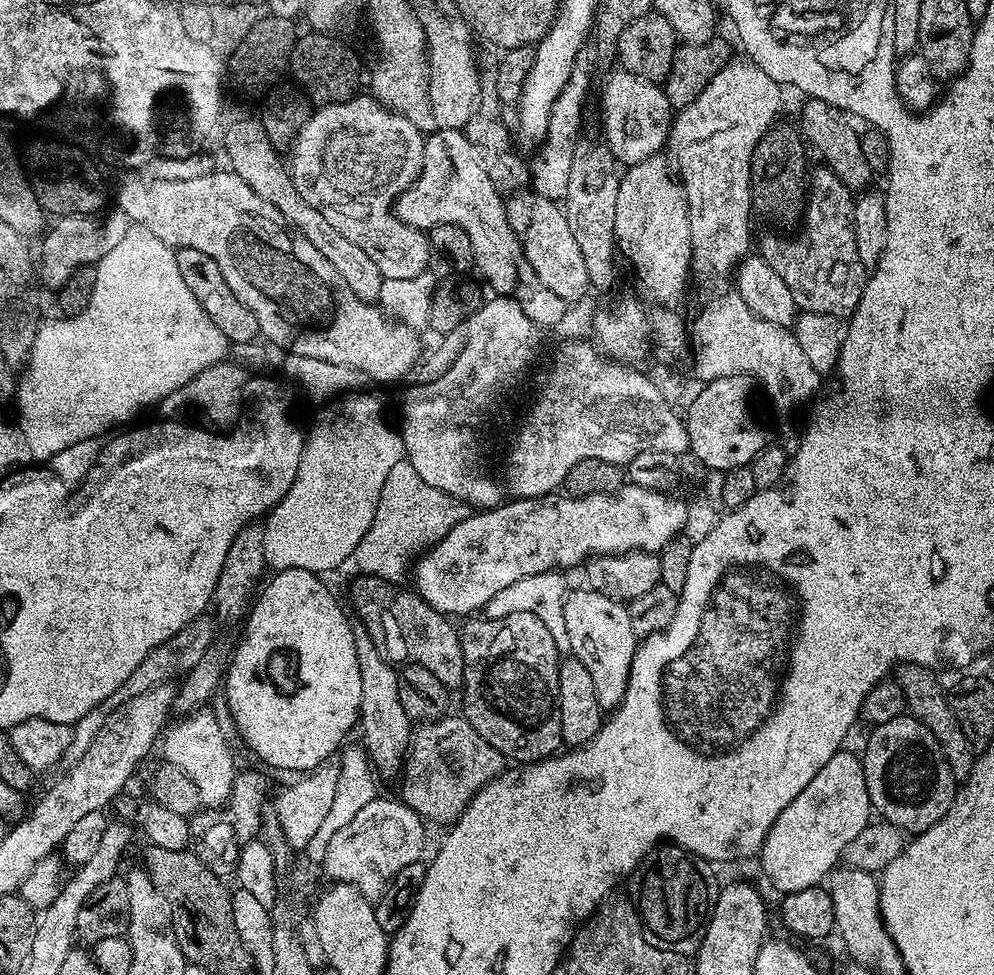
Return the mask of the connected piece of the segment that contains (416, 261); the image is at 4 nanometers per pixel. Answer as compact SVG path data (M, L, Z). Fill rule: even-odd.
M357 94L341 104L317 107L302 130L298 130L290 149L292 157L286 160L294 186L298 186L298 194L302 194L302 198L306 198L306 202L314 206L338 234L350 238L358 250L366 250L366 255L386 280L414 278L430 268L427 235L419 228L403 224L394 211L397 196L416 181L422 170L425 139L425 133L420 132L414 122L402 118L402 114L393 112L375 96Z

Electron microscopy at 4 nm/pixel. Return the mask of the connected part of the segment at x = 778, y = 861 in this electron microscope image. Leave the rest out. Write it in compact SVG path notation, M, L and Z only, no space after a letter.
M847 750L835 752L810 782L794 798L770 826L764 844L760 847L758 861L760 868L768 875L768 880L780 891L780 894L806 890L823 885L827 881L833 868L841 863L846 846L862 834L862 830L873 819L874 809L870 802L870 794L866 790L866 774L864 762L859 755L856 756Z

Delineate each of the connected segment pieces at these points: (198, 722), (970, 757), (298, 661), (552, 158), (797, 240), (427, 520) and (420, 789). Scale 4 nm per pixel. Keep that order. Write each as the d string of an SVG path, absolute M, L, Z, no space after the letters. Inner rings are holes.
M201 710L190 712L179 717L180 721L169 723L162 732L163 759L169 764L178 766L194 778L198 786L198 798L205 809L217 809L230 798L238 773L236 760L228 749L229 737L218 726L215 711Z
M901 662L894 669L894 678L902 686L905 709L915 720L922 722L922 726L926 726L926 730L930 730L930 734L934 734L934 738L950 766L952 777L958 782L963 782L968 779L973 766L976 765L977 753L966 738L966 734L962 734L962 726L958 726L958 718L954 718L952 701L946 692L944 696L944 688L936 681L936 674L933 669L924 664Z
M291 567L279 569L274 576L268 585L265 583L259 589L243 621L240 645L231 653L222 680L222 696L224 692L223 699L232 715L235 731L240 731L249 750L262 763L296 772L292 774L303 774L331 761L345 743L348 731L357 727L362 674L354 650L353 621L340 609L335 594L320 581L323 579L310 570Z
M585 41L574 58L574 66L571 67L570 78L562 93L555 99L551 107L550 122L547 123L547 134L544 135L544 143L541 144L539 158L530 164L530 184L532 190L539 196L548 200L561 201L570 184L570 171L573 165L573 152L579 141L580 126L582 124L582 106L586 100L596 60L600 53L595 48L593 41Z
M819 167L813 172L811 169L810 172L810 187L806 192L802 223L799 225L798 231L792 234L797 234L797 236L792 236L789 240L784 237L787 236L784 234L764 236L761 240L759 237L758 255L773 267L775 273L786 282L787 289L793 294L797 309L805 312L817 312L823 316L844 318L858 306L866 279L864 263L862 258L858 258L858 242L854 242L854 226L852 225L854 192L832 173L831 168Z
M403 462L394 466L382 488L381 498L378 500L377 512L370 528L366 530L365 537L361 544L356 548L354 563L361 573L377 576L378 578L395 582L403 581L404 571L409 571L410 565L427 549L429 546L441 540L452 527L465 515L466 508L455 496L443 492L442 490L430 486L427 482L422 482L418 478L418 470L414 466Z
M452 715L421 723L413 731L399 777L399 799L425 821L433 820L443 826L457 820L478 790L485 788L506 768L506 757L502 753L494 750L463 715Z

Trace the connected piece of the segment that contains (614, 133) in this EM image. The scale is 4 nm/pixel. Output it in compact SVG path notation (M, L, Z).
M615 70L600 92L600 112L604 115L604 136L608 148L621 165L629 166L659 153L668 143L674 109L657 81L638 74Z

